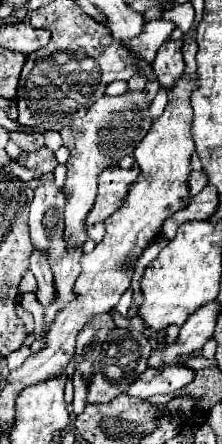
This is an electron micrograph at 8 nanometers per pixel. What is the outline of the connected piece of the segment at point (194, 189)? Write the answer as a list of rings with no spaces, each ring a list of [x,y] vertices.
[[[192,171],[190,179],[188,179],[188,189],[190,189],[190,197],[194,197],[198,191],[202,191],[206,187],[206,175],[202,175],[202,171]]]

